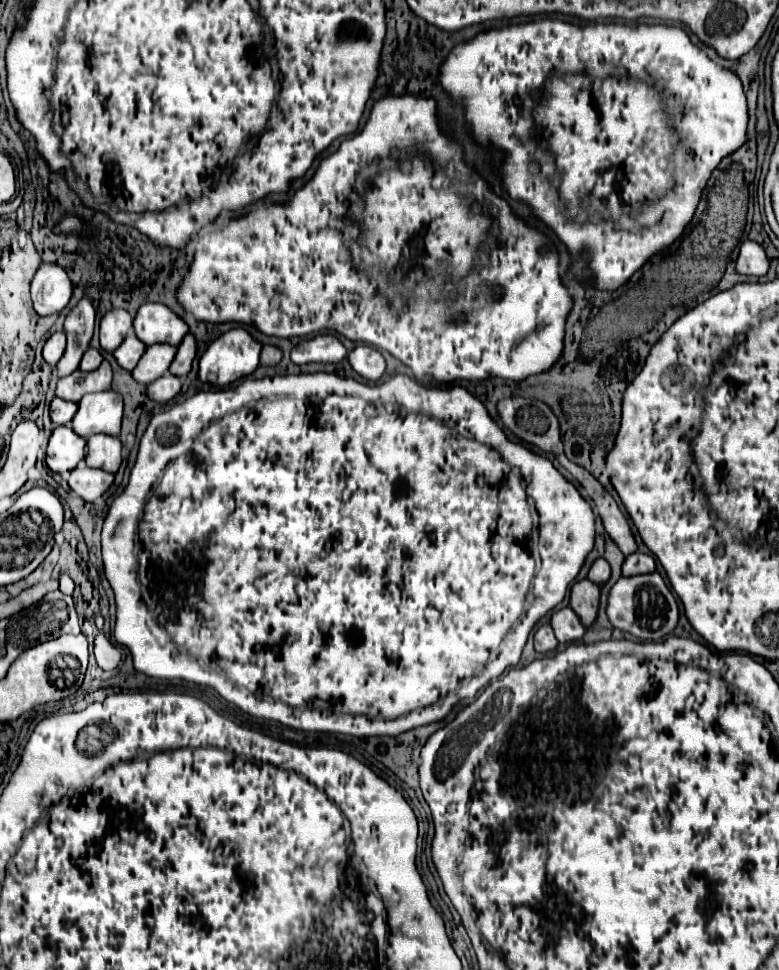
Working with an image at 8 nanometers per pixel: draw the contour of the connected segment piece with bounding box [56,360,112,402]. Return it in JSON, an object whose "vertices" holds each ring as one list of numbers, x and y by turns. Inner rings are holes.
{"vertices":[[104,360,100,364,100,368,92,370,92,372,82,372,82,370,74,370,70,376,64,376,58,382,56,388,56,396,64,398,64,400,72,400,78,402,84,394,88,392,102,392,108,390,112,382,112,366,108,360]]}

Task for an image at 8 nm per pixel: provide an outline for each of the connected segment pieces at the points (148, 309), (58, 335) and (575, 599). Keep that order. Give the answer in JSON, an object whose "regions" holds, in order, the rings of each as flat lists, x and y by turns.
{"regions":[[[148,302,138,310,134,318,134,330,146,346,156,342,168,342,172,346,178,346,188,334,188,324,168,306]],[[54,332,54,334,46,340,46,344,44,344,44,360,46,360,50,366,56,366,58,360,62,358,64,350,66,350,66,336,64,336,64,332]],[[582,580,572,586,570,608,578,614,580,622,586,628,596,620,598,606,600,606,600,588,596,584,592,584,590,580]]]}

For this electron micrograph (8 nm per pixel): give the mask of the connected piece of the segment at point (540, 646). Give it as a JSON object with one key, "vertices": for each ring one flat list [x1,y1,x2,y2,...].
{"vertices":[[546,624,546,626,538,628,538,632,534,634,534,648,536,648,536,652,546,654,546,652,556,650,556,646,558,646,558,640,556,640,556,636,554,636,552,626]]}

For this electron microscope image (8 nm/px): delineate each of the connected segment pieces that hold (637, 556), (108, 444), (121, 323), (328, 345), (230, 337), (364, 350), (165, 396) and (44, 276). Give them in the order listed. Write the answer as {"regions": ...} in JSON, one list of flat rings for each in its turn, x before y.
{"regions":[[[634,552,632,556,626,556,626,562,622,566,624,576,640,576,640,574,650,574,656,570,656,560,650,554]],[[96,434,96,436,88,438,86,464,90,468,100,468,110,474,116,474,120,468,120,462,122,462,120,450,122,450,122,444,118,438]],[[110,310,100,320,100,344,104,350,114,352,118,344,132,330,132,316,126,310]],[[318,334,312,340,302,340,292,348,292,362,294,364,308,364,308,362,340,362,346,358,344,344,334,334]],[[242,326,218,336,200,358,198,376,202,382,216,382,216,386,232,384,252,374,260,364,262,344]],[[356,346,348,354,348,360,350,360,350,366,368,380,378,380,386,370,382,354,370,346]],[[166,372,164,376,160,376,152,384,148,384,148,396,156,402,168,402,170,398,174,398,180,392,180,388,182,388,180,378]],[[42,264,32,280,32,304,40,316,58,314,72,296,72,282,58,264]]]}

